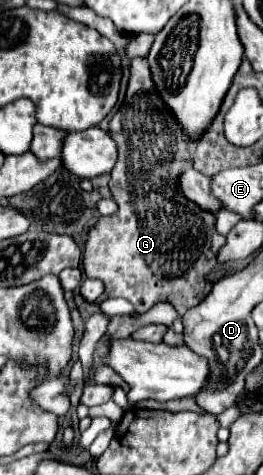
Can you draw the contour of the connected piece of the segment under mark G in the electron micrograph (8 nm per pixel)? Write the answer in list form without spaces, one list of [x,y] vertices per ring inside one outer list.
[[[133,57],[125,101],[109,121],[111,137],[119,147],[119,161],[111,171],[109,189],[119,209],[113,215],[99,217],[99,221],[89,229],[83,251],[83,271],[87,277],[105,283],[107,297],[123,297],[131,301],[139,313],[149,311],[161,297],[173,299],[171,305],[181,315],[193,305],[199,305],[201,299],[211,293],[205,275],[217,265],[215,255],[225,245],[225,237],[215,229],[215,215],[185,199],[177,189],[179,175],[185,169],[185,163],[191,161],[193,147],[193,141],[177,125],[179,123],[175,123],[175,117],[163,107],[163,99],[159,99],[159,93],[151,83],[147,57]]]

